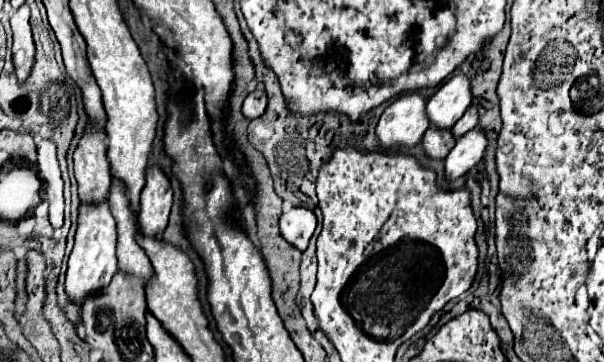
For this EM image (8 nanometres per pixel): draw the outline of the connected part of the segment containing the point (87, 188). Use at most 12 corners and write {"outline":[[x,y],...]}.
{"outline":[[88,126],[74,152],[82,204],[108,200],[112,174],[102,130]]}

